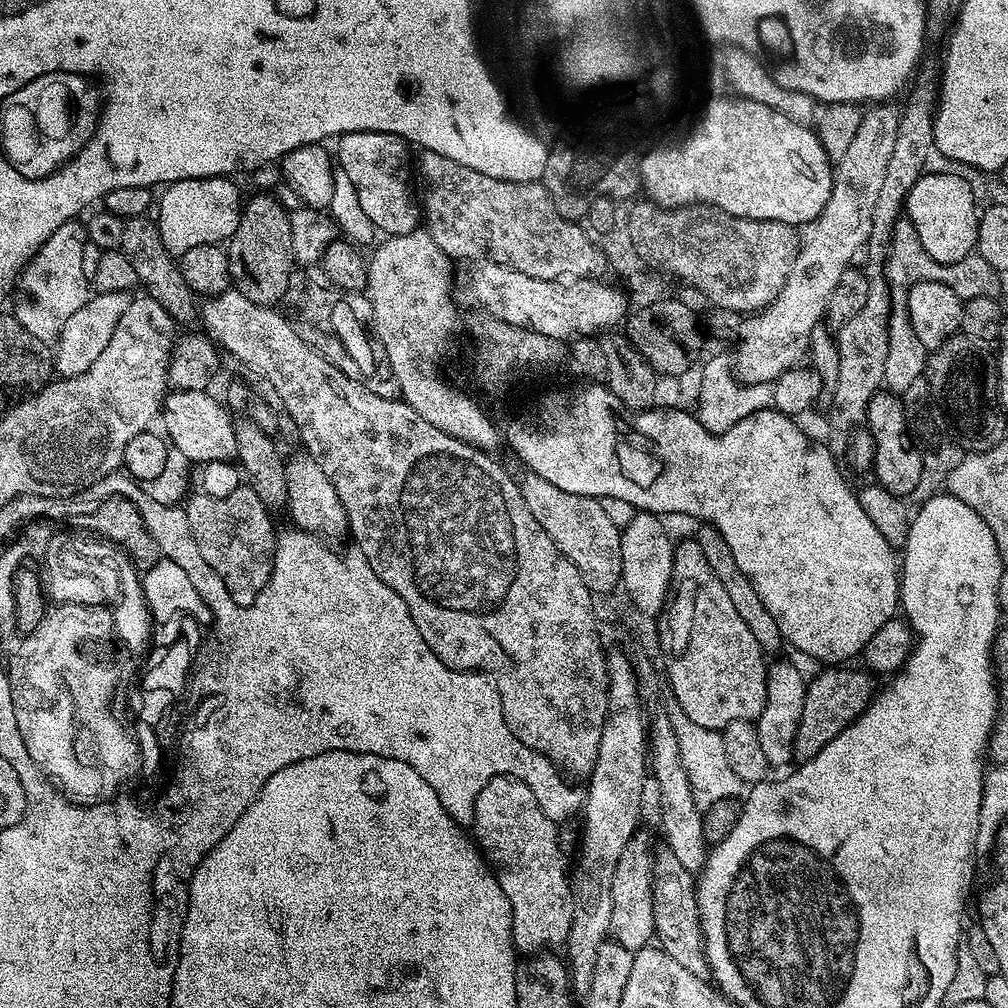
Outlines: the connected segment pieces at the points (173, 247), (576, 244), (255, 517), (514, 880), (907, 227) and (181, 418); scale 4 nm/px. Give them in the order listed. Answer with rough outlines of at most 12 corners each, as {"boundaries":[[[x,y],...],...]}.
{"boundaries":[[[227,176],[186,178],[159,193],[155,217],[174,258],[223,245],[240,192]],[[421,151],[422,220],[453,261],[603,277],[543,183]],[[247,486],[189,495],[198,553],[233,589],[259,593],[277,529]],[[495,776],[470,828],[510,902],[512,943],[563,945],[574,918],[557,825]],[[896,221],[888,283],[907,294],[941,280],[964,300],[991,296],[998,273],[978,254],[934,262],[914,226]],[[169,391],[171,447],[191,462],[236,460],[233,417],[207,391]]]}

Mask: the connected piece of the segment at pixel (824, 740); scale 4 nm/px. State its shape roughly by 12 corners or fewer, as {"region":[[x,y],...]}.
{"region":[[828,666],[807,681],[792,759],[814,758],[872,703],[873,677]]}

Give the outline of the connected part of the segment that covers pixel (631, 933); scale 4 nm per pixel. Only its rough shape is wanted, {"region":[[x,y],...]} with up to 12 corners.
{"region":[[637,831],[614,869],[610,936],[653,943],[653,845]]}

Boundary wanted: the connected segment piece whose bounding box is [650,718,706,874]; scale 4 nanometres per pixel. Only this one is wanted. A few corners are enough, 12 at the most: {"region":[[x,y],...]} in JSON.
{"region":[[671,719],[651,721],[663,843],[688,872],[706,859],[702,810]]}

